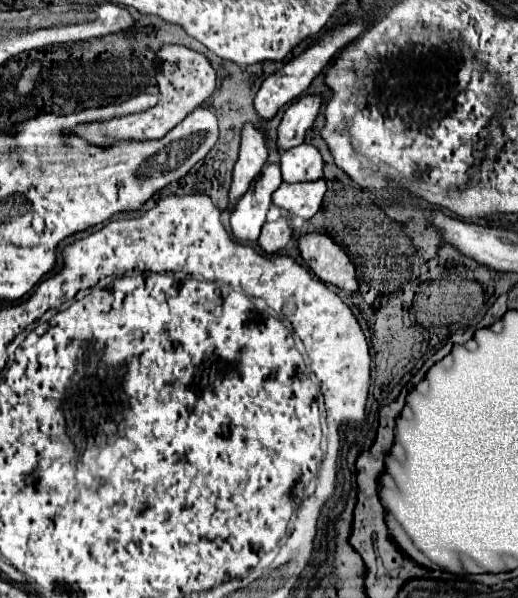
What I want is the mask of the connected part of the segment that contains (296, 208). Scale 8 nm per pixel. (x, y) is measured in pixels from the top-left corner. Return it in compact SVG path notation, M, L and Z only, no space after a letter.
M323 179L315 183L295 183L295 185L283 183L273 193L273 205L283 209L291 217L301 217L307 221L319 211L323 195L325 195Z

